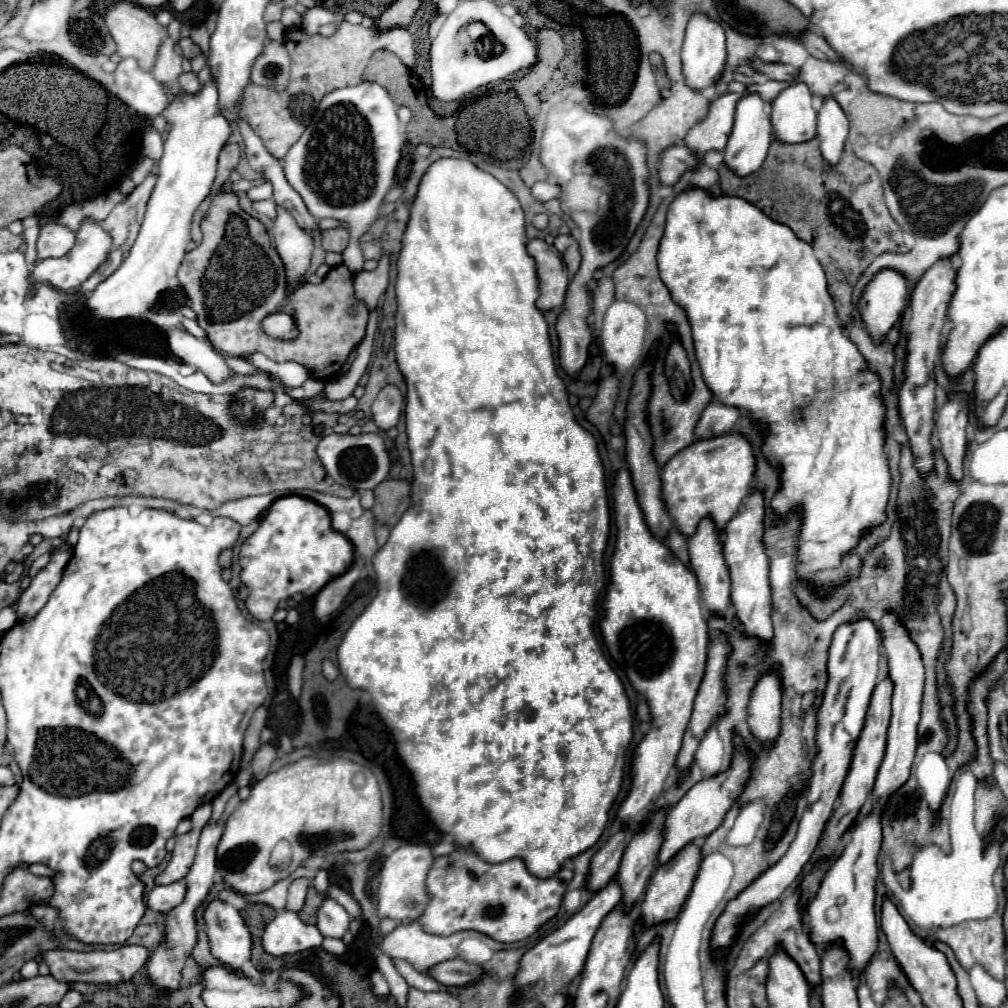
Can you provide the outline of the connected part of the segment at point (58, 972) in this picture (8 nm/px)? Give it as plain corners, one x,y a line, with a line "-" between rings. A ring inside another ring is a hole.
120,946
116,950
50,950
42,954
44,962
50,968
50,974
60,982
88,982
88,984
116,984
128,982
148,960
148,950
142,946

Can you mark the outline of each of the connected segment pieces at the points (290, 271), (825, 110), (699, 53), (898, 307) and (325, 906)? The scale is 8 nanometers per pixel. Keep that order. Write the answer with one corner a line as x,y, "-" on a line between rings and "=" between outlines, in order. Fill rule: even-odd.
276,206
276,218
272,222
274,222
276,250
286,266
288,284
290,288
296,288
304,282
304,272
310,266
310,256
314,250
312,236
310,232
300,228
292,218
292,214
282,206
=
824,100
818,112
820,152
828,164
838,164
848,136
848,118
836,100
=
694,14
688,22
686,40
682,46
682,74
686,86
696,92
714,86
724,72
724,64
726,64
726,46
722,26
704,14
=
882,270
866,286
860,300
860,314
866,330
878,342
900,320
908,300
908,280
894,272
=
326,898
318,912
318,930
328,938
342,938
350,928
348,912
332,898

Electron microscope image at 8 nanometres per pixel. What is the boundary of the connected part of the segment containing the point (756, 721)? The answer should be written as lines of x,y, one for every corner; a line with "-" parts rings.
764,674
752,692
748,704
748,724
756,738
762,742
772,742
780,730
780,700
782,688
780,678
774,674

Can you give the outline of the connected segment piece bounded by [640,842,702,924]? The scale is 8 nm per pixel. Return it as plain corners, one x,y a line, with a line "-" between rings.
690,842
672,860
668,860
666,864
660,864
656,868
656,874
652,876
652,884
646,890
642,904
640,904
642,918
646,924
656,924
656,922
666,922
666,920
676,918
676,914
680,912
684,900
688,898
688,894
692,890
700,862
702,862
702,846
700,846
700,842

